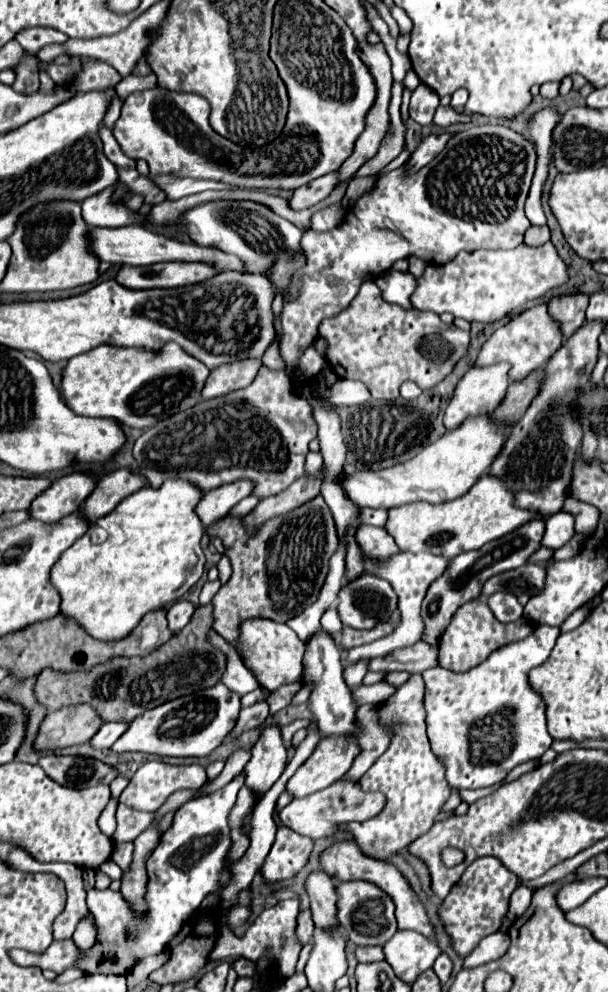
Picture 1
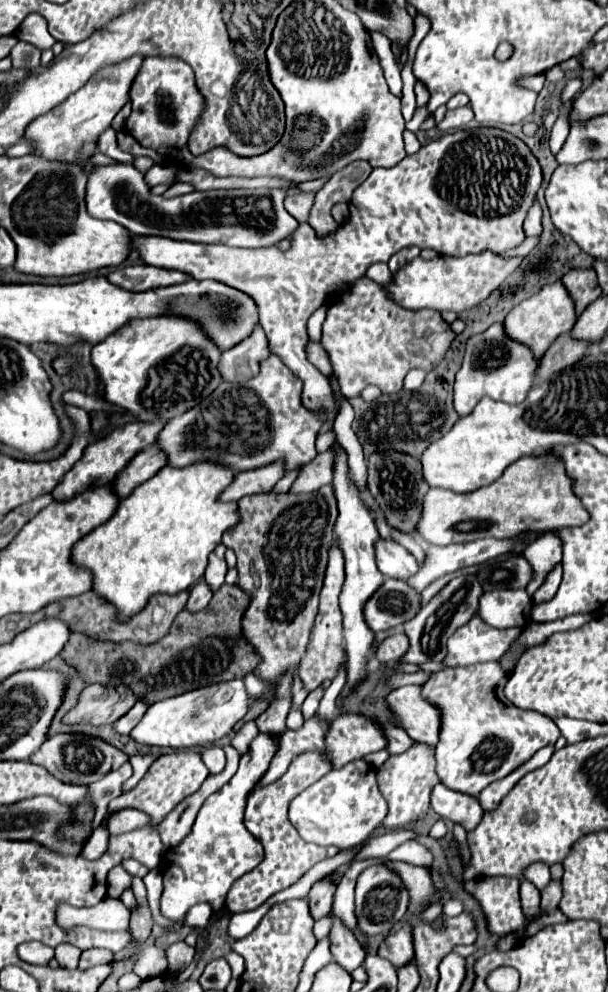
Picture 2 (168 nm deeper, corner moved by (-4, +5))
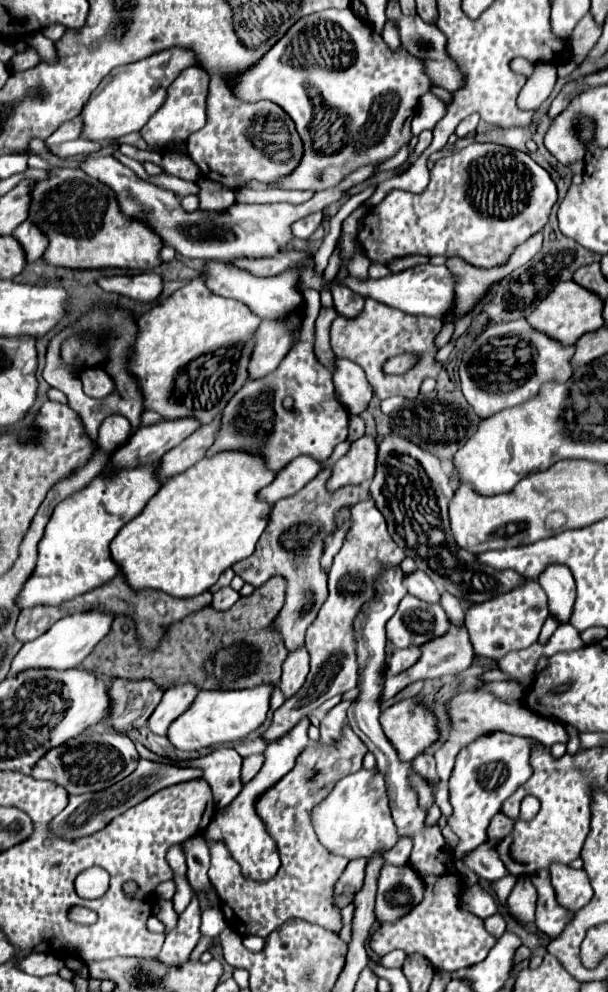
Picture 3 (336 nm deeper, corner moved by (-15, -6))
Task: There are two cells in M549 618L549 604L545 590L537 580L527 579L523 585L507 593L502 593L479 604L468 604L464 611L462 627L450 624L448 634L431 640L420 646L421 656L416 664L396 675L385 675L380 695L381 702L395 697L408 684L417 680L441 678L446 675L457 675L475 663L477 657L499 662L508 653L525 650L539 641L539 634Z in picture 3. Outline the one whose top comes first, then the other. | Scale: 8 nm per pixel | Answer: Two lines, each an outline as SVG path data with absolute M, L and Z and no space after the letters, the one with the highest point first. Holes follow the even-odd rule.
M527 579L523 585L479 604L468 604L463 627L468 631L475 657L499 662L508 653L525 650L539 641L539 634L549 618L545 590L537 580Z
M454 623L450 624L448 634L441 635L440 638L431 640L419 647L421 656L416 664L413 664L408 670L396 675L385 675L385 681L380 695L381 702L390 700L395 697L401 690L404 690L408 684L412 684L417 680L426 681L428 679L441 678L446 675L457 675L462 670L466 670L475 663L476 657L470 643L468 631L465 627L457 627Z

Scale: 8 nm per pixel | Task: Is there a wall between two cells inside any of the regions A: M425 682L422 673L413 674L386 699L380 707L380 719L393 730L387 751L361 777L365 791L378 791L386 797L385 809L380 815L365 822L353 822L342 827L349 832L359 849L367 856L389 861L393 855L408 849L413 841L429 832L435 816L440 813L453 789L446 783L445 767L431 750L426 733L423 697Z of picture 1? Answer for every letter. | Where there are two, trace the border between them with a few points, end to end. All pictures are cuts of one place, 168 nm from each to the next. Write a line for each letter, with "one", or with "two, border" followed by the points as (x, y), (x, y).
A: one

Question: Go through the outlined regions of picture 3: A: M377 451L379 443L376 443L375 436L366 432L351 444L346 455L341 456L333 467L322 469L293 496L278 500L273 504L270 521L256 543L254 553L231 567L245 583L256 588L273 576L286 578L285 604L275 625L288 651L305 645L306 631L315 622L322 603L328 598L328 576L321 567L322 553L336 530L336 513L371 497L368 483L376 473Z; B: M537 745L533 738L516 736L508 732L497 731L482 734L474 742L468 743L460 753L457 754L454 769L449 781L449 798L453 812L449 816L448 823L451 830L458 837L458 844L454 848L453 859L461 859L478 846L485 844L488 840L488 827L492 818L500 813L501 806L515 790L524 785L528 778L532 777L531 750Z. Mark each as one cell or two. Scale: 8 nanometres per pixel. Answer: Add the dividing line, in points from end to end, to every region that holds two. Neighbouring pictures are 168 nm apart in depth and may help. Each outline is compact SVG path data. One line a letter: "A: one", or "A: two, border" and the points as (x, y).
A: two, border (333, 467), (326, 483), (328, 489), (334, 490), (346, 484), (367, 484)
B: one

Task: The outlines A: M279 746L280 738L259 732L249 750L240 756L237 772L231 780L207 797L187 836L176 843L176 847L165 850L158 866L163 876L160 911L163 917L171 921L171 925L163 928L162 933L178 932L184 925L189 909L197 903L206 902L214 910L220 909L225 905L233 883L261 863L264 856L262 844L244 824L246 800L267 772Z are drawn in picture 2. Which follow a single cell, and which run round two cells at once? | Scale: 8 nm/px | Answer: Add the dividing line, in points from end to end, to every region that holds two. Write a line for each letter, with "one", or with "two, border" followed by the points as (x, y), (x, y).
A: one

